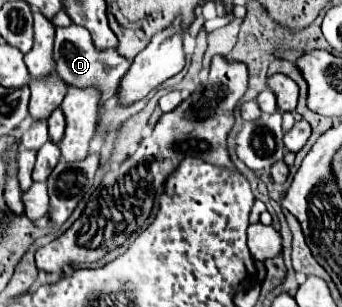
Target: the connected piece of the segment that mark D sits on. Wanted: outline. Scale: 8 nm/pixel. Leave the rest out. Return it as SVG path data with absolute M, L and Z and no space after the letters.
M81 26L57 28L55 34L55 72L69 86L97 86L101 90L101 106L119 90L119 82L129 70L129 60L119 56L115 50L95 50L89 30Z

